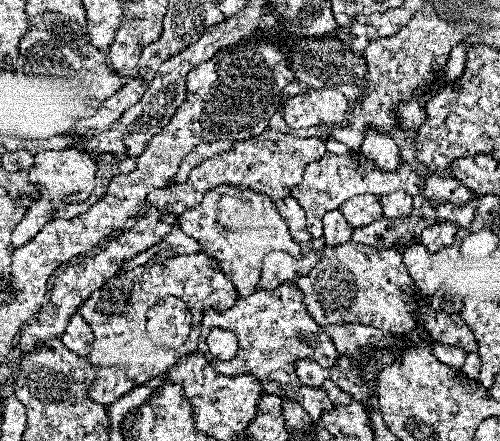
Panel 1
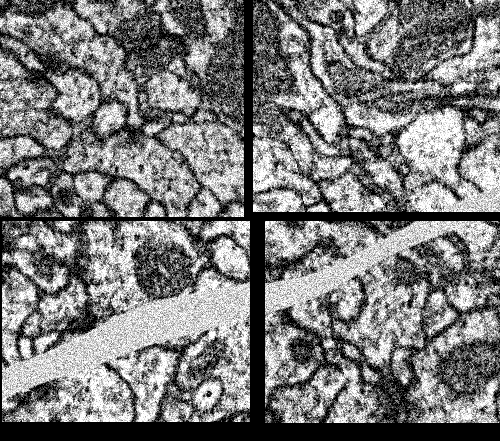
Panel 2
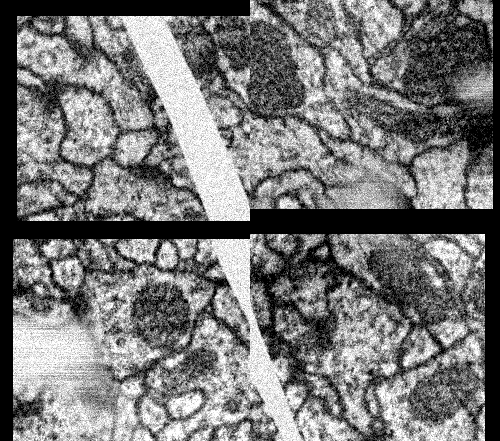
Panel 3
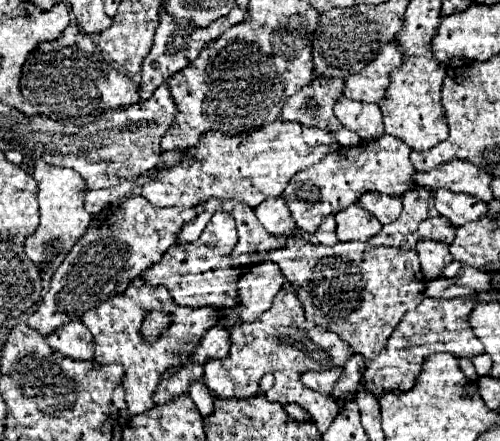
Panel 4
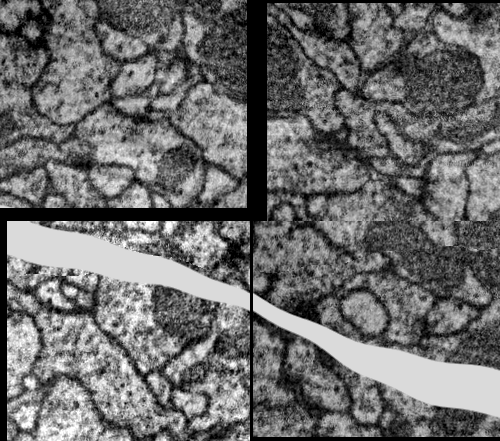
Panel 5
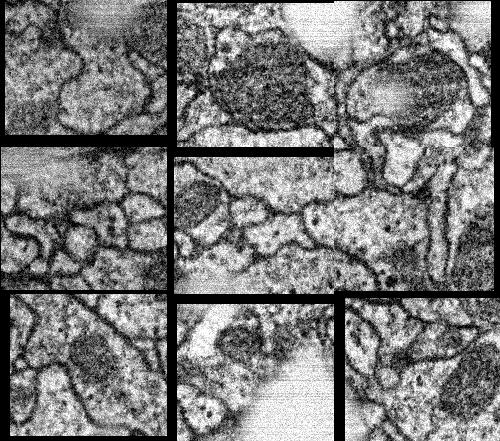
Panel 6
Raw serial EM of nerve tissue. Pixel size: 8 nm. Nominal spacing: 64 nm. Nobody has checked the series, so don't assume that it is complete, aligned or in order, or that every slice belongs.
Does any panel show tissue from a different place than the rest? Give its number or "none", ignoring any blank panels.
none

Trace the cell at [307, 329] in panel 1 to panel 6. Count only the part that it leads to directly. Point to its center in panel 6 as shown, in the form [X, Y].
[221, 356]

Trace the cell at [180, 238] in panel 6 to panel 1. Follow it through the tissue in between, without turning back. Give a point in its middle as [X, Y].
[335, 230]

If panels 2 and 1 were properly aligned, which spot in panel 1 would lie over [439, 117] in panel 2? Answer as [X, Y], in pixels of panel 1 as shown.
[51, 163]

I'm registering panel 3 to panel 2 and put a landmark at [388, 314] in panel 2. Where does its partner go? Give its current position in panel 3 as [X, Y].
[365, 349]

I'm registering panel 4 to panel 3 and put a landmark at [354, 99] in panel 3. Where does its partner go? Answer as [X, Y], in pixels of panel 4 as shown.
[151, 118]

